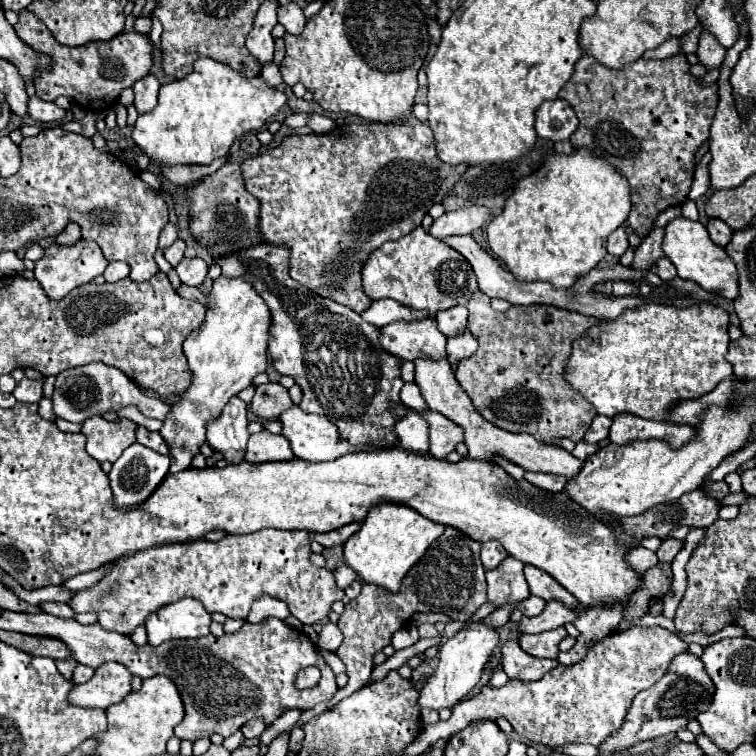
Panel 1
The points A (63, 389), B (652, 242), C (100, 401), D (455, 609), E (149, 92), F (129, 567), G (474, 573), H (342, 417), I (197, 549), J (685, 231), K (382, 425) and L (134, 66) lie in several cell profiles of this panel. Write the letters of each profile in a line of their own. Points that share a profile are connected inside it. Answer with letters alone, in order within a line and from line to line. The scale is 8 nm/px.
A C
B
D G
E
F I
H K
J
L

